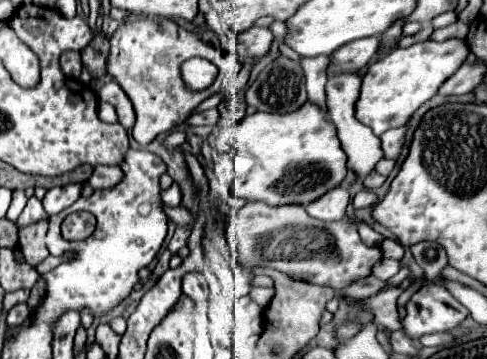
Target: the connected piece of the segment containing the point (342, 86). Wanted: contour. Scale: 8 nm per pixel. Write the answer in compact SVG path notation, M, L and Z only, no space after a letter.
M337 75L331 77L327 81L327 109L329 109L329 117L337 127L337 137L341 141L343 151L347 153L347 167L357 173L357 179L365 179L377 165L377 161L383 157L381 151L381 141L379 137L373 135L373 131L369 127L365 127L363 123L359 123L355 119L355 103L359 99L359 91L361 89L361 77L359 75Z

